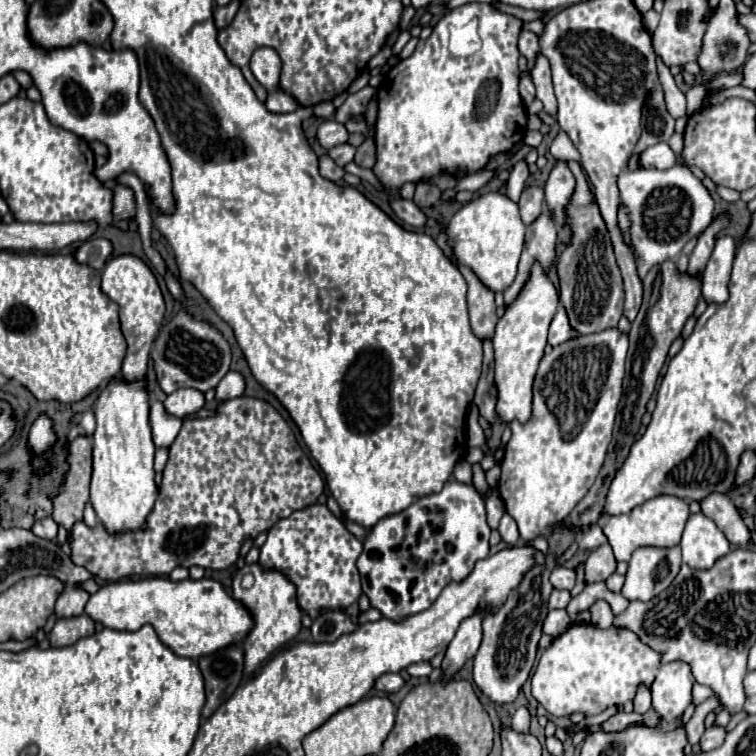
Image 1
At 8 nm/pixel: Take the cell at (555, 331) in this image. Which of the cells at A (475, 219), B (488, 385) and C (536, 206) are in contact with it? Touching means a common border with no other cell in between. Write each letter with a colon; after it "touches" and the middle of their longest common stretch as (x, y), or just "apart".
A: apart
B: apart
C: apart

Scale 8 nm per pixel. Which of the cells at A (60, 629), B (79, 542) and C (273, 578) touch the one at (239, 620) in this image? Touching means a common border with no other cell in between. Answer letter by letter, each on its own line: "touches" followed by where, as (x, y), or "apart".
A: touches (89, 616)
B: touches (155, 575)
C: touches (250, 612)

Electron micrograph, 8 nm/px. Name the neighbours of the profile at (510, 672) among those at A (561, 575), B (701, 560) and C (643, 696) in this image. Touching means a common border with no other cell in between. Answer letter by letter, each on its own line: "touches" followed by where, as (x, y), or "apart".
A: touches (549, 578)
B: apart
C: apart

